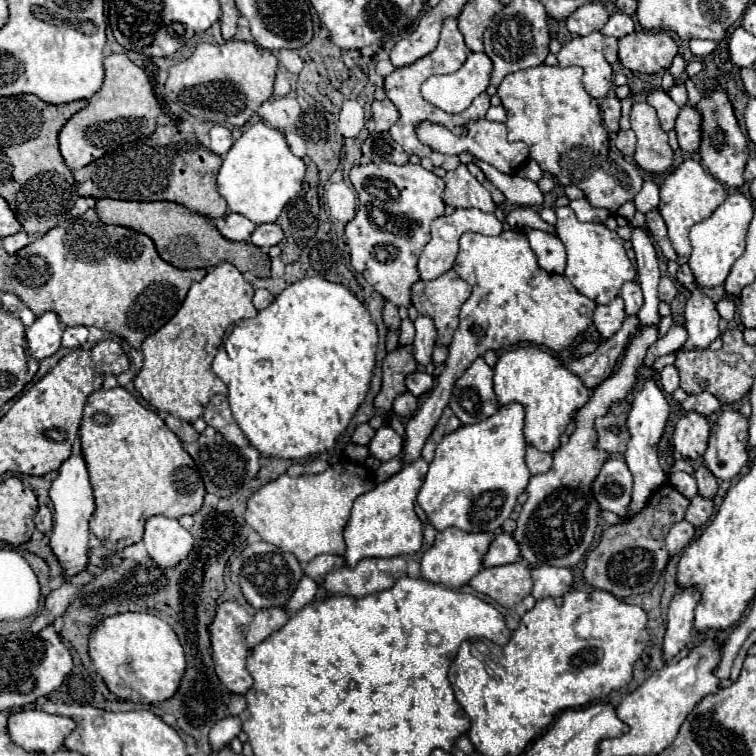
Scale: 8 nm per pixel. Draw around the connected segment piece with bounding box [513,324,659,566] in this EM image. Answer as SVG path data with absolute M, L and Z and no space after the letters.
M659 326L655 328L639 328L623 358L619 368L593 388L589 402L575 416L575 432L569 436L567 444L561 444L553 454L553 466L545 474L535 474L527 486L527 502L517 520L517 530L513 532L515 540L521 548L521 560L527 564L549 564L549 566L575 566L583 554L589 550L597 520L599 520L599 504L591 492L593 480L599 474L599 468L611 458L609 452L597 448L595 436L595 418L611 412L611 404L619 404L619 400L627 400L629 392L637 384L637 372L645 362L647 348L659 338Z

